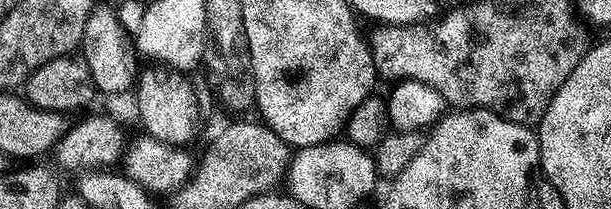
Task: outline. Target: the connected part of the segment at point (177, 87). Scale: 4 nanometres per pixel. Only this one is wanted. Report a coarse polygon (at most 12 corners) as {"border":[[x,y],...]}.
{"border":[[165,66],[137,73],[145,135],[186,146],[198,132],[191,77]]}

